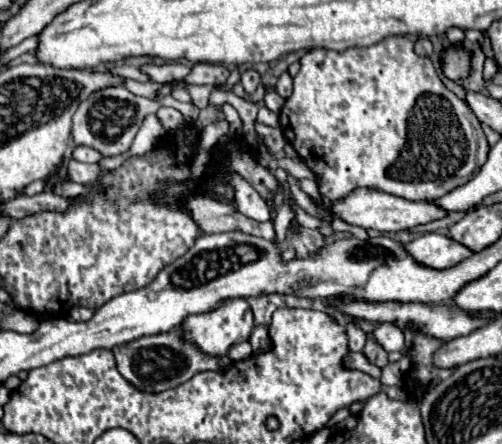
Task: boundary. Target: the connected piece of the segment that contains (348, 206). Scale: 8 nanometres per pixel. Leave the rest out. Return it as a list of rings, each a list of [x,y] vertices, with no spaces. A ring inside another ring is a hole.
[[[360,188],[356,192],[352,192],[350,196],[346,196],[340,202],[334,202],[334,206],[330,208],[330,212],[336,218],[342,218],[348,224],[360,226],[360,228],[372,228],[378,232],[402,232],[402,230],[412,230],[420,224],[428,224],[434,220],[442,220],[448,216],[448,212],[438,206],[436,202],[412,202],[412,200],[404,200],[398,196],[388,196],[384,192],[376,192],[376,190],[368,190],[368,188]]]

